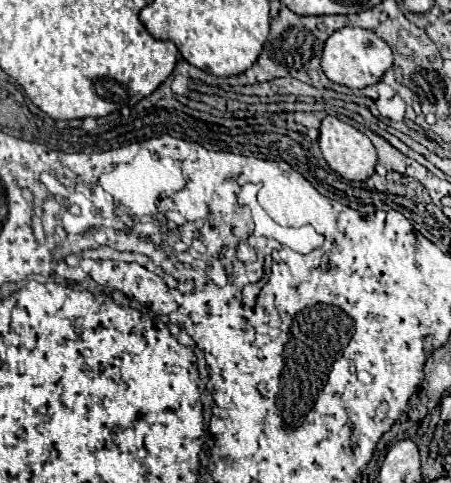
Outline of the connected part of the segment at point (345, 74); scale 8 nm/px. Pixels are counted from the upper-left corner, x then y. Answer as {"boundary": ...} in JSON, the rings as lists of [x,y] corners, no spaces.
{"boundary":[[[345,26],[327,38],[325,48],[323,48],[321,68],[325,76],[349,88],[367,88],[381,82],[381,78],[391,66],[393,66],[393,52],[389,44],[383,38],[379,38],[375,32],[365,30],[365,28]]]}

